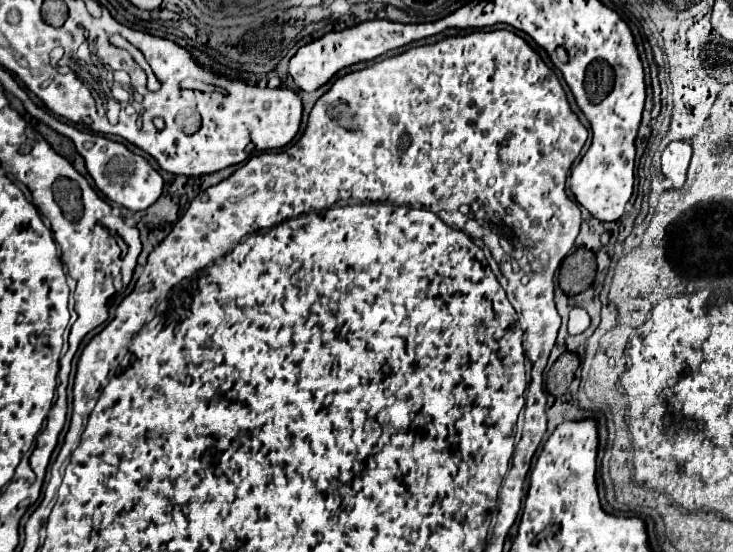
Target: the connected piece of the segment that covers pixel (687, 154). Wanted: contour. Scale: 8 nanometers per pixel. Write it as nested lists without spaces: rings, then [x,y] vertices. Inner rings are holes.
[[[674,141],[662,153],[662,173],[674,183],[674,189],[680,189],[686,183],[686,171],[690,165],[692,147],[688,141]]]

